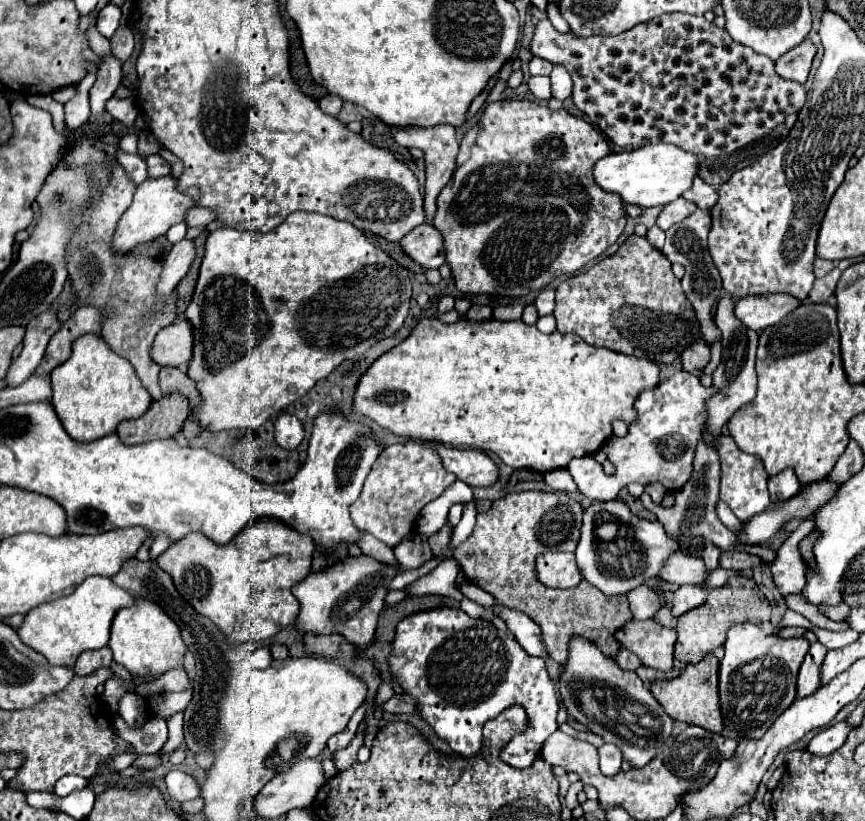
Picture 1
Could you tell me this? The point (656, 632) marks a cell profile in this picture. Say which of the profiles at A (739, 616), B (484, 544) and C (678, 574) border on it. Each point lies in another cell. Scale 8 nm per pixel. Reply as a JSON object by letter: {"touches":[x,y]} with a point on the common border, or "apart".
{"A":{"touches":[675,642]},"B":{"touches":[617,630]},"C":"apart"}

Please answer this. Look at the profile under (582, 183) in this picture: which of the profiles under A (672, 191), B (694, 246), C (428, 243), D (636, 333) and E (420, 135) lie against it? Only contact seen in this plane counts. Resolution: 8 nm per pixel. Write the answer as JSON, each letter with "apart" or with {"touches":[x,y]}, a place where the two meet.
{"A":{"touches":[600,186]},"B":"apart","C":{"touches":[442,238]},"D":{"touches":[582,269]},"E":{"touches":[446,183]}}

